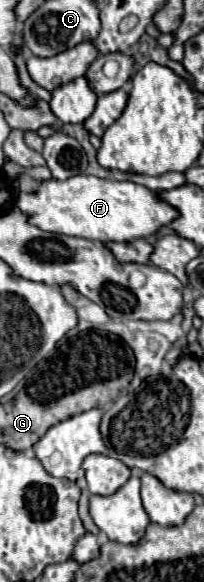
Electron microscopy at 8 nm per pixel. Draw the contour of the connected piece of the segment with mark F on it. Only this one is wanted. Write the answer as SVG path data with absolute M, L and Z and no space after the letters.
M76 175L66 181L42 181L36 193L20 193L18 207L28 217L28 223L40 227L42 231L94 239L102 243L108 239L130 241L154 235L162 225L168 225L178 217L176 209L160 201L154 191L132 181L100 179L94 175Z

